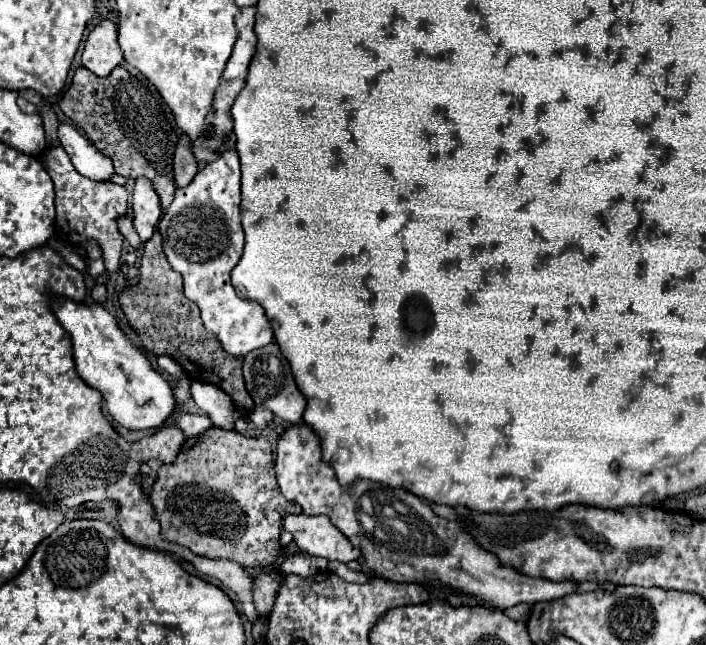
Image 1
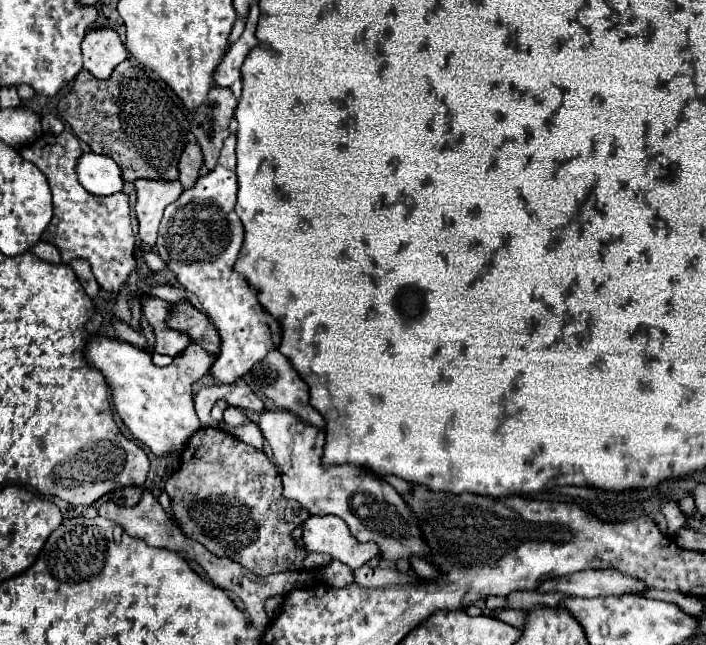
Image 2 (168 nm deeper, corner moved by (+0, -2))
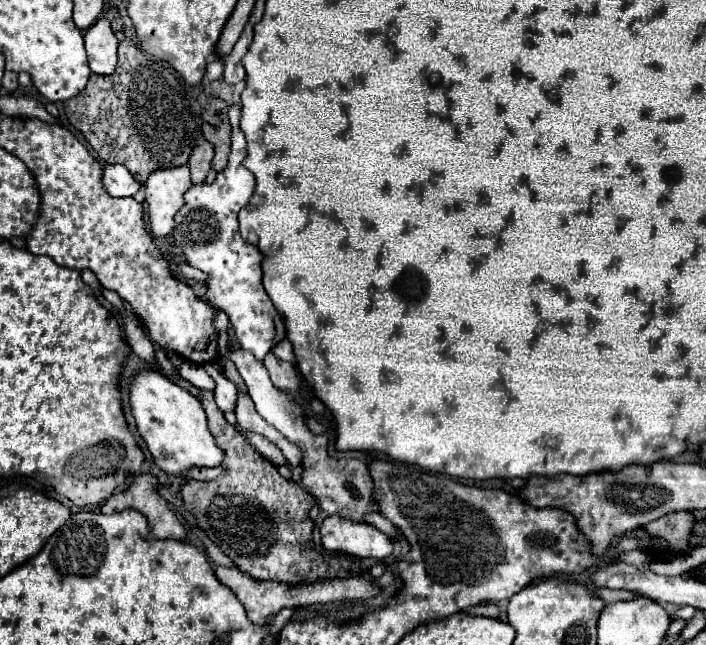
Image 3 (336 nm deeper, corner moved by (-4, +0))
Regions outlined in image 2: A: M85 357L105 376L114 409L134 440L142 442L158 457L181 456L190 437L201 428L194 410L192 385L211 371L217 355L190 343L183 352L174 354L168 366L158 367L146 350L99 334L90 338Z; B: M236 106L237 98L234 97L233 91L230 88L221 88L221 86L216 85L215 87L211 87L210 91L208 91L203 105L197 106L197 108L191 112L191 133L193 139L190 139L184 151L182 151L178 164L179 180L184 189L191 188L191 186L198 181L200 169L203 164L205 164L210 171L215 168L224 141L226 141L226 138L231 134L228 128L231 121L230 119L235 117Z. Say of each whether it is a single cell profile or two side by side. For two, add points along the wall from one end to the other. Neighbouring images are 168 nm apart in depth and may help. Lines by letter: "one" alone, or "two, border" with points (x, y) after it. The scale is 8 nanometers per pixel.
A: one
B: two, border (193, 139), (200, 147), (204, 163)

